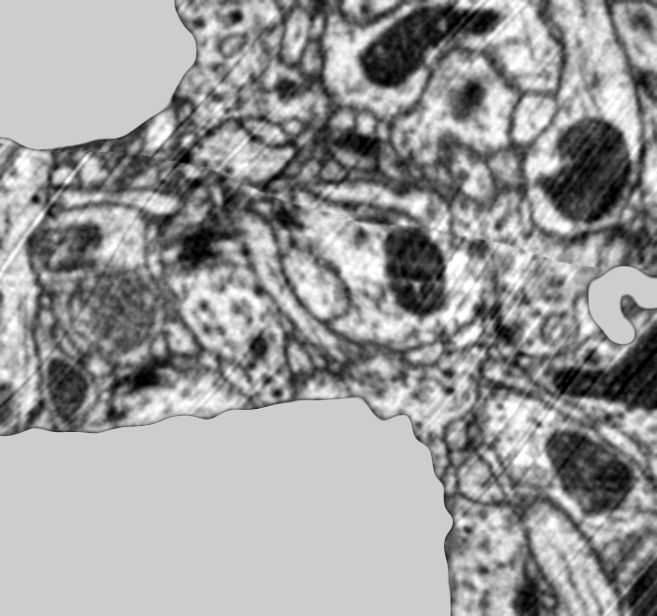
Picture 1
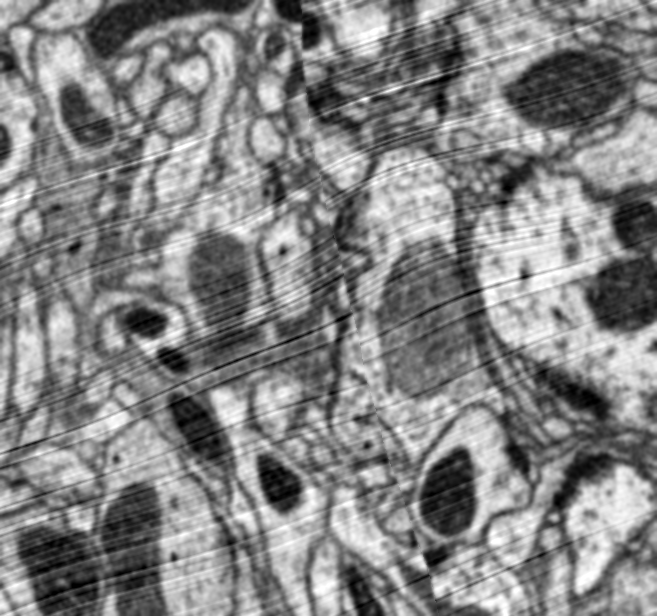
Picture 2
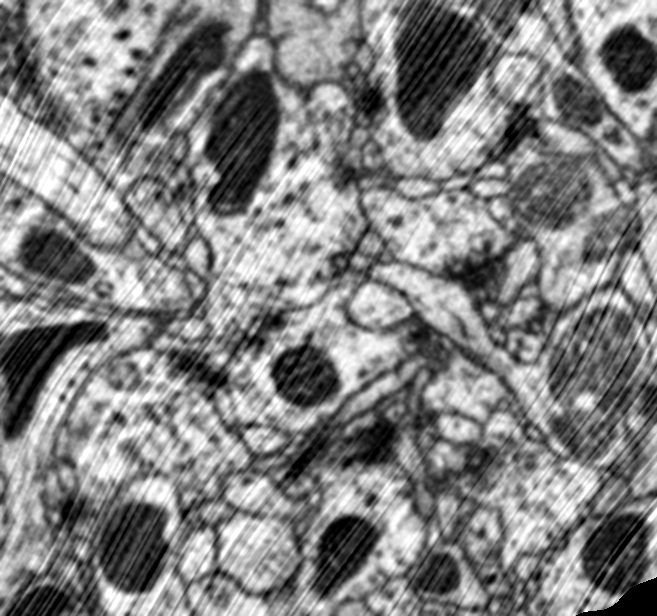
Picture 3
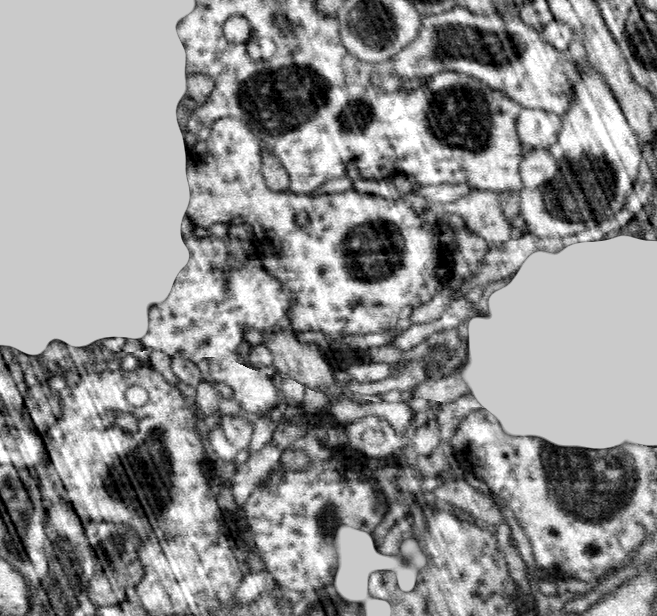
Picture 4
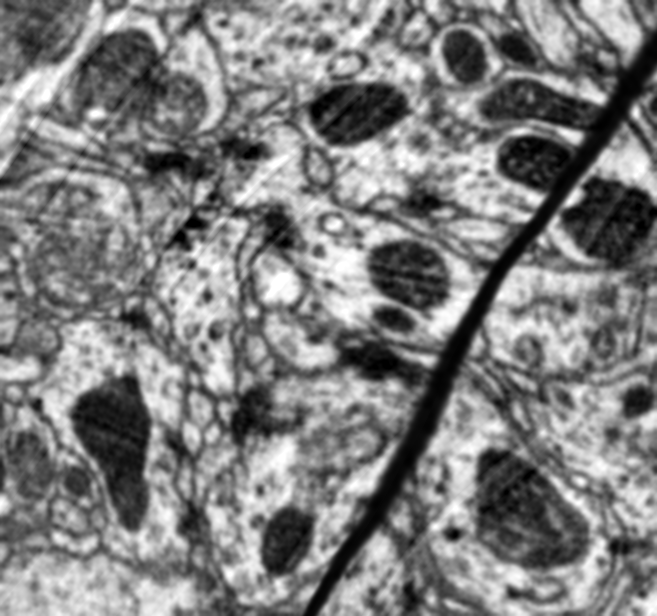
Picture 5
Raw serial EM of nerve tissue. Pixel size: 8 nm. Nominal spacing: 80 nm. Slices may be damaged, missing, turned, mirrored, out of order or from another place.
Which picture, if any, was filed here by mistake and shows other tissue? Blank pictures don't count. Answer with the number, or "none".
2

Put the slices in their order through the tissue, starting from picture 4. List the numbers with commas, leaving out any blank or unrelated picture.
4, 5, 1, 3

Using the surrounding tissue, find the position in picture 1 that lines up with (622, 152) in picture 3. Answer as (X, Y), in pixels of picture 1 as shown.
(43, 326)

